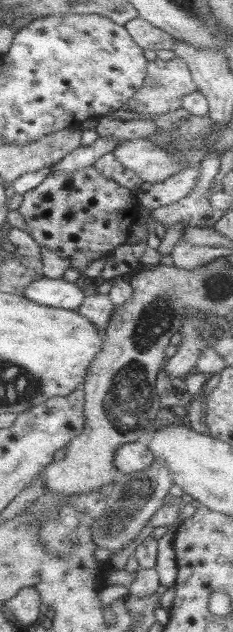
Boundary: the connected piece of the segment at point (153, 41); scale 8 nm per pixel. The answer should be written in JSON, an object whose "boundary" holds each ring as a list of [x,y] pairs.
{"boundary":[[[140,16],[131,19],[123,26],[142,49],[174,49],[175,41],[169,33],[154,27]]]}

